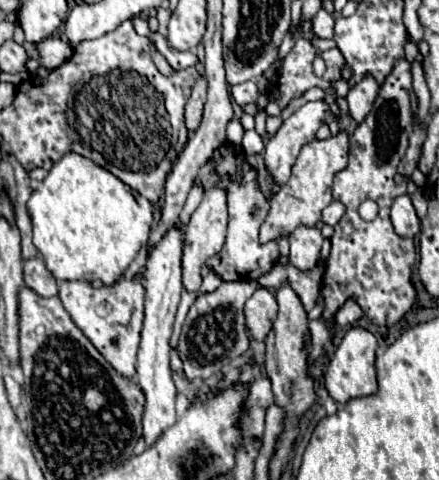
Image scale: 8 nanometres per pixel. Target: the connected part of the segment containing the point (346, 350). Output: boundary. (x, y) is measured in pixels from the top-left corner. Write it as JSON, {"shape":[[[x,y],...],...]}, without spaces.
{"shape":[[[351,328],[339,348],[335,350],[335,356],[331,358],[327,372],[325,372],[325,388],[329,390],[331,398],[339,404],[347,404],[351,398],[371,396],[377,390],[377,374],[375,374],[375,348],[377,340],[371,332],[363,328]]]}

